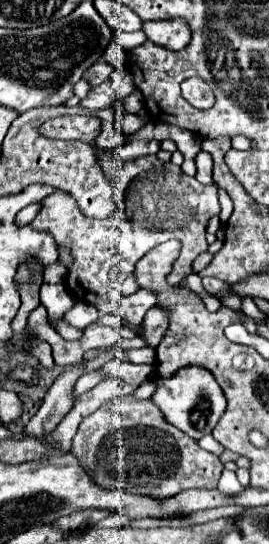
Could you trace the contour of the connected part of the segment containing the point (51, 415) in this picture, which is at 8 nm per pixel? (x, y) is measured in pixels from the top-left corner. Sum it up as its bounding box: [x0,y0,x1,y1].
[24,363,84,437]

